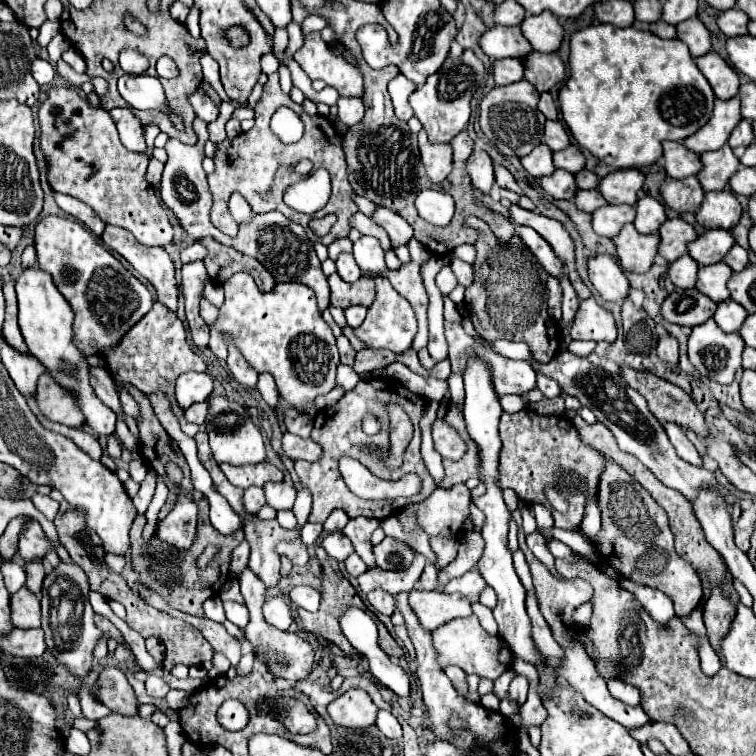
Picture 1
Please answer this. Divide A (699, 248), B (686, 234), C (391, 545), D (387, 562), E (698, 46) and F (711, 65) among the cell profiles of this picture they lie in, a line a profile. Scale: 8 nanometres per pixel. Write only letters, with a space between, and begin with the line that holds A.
A
B
C D
E
F

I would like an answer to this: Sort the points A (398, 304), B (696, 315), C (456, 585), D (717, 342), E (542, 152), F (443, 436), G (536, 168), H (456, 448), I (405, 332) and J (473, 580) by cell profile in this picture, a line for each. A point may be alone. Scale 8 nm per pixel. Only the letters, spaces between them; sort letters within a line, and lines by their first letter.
A I
B
C J
D
E G
F H

